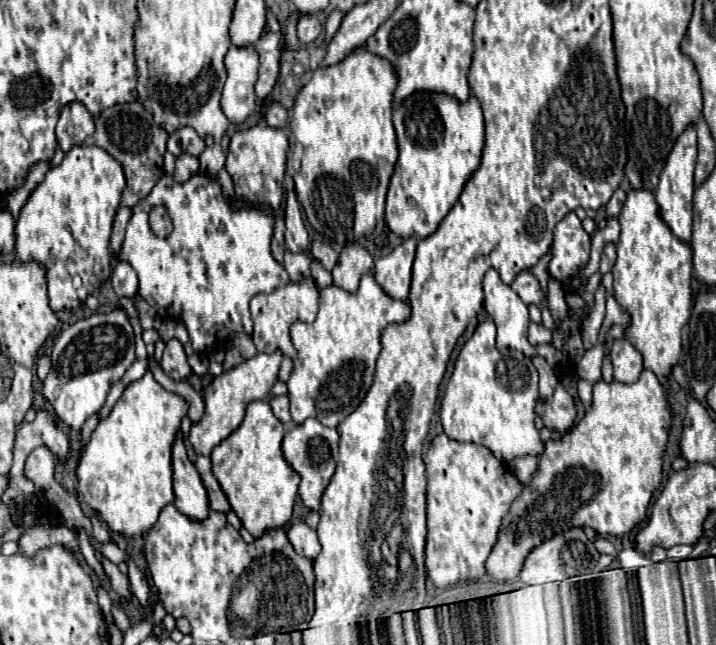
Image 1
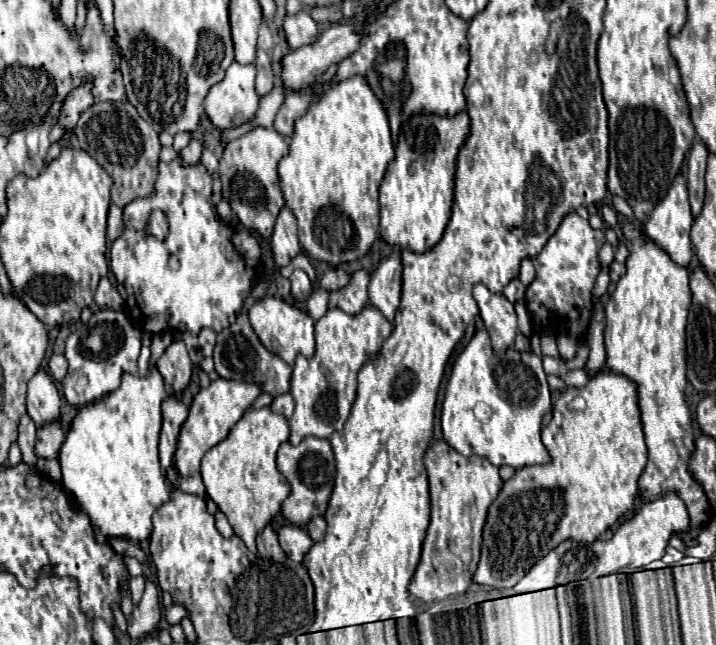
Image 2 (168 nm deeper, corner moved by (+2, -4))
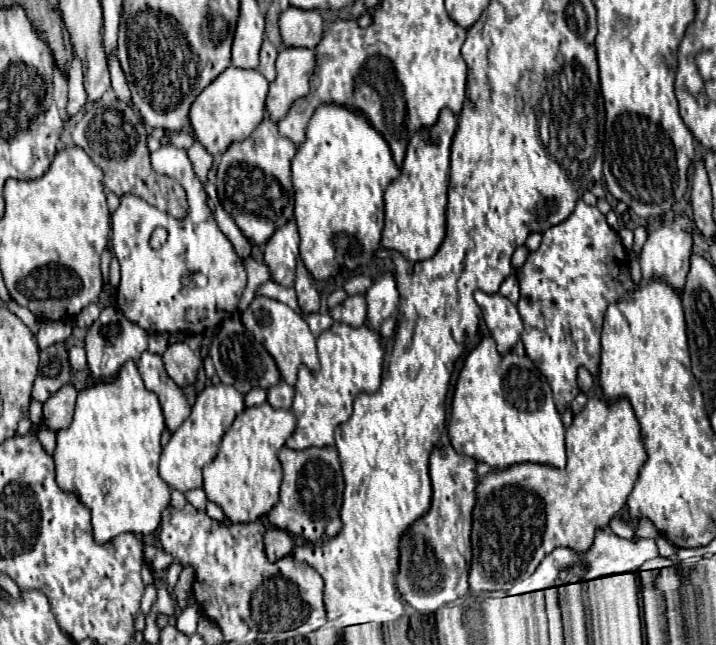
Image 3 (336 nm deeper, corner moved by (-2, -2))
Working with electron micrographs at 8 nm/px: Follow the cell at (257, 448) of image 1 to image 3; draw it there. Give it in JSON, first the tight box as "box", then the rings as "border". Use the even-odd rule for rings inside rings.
{"box":[204,402,294,522],"border":[[[268,402],[244,408],[226,430],[218,456],[204,468],[204,492],[208,500],[218,504],[232,522],[254,522],[268,514],[278,502],[282,466],[276,454],[294,430],[294,414],[290,410],[276,410]]]}

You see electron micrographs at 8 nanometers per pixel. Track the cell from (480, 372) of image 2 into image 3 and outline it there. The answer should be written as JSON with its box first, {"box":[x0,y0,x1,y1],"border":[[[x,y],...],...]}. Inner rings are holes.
{"box":[447,336,564,470],"border":[[[490,336],[464,360],[447,426],[454,450],[496,470],[522,462],[564,468],[564,426],[554,406],[548,380],[528,356],[518,356],[518,364],[504,364],[502,360]]]}

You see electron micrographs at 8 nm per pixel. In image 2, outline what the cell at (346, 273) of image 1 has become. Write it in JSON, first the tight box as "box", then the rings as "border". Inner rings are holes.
{"box":[330,270,370,314],"border":[[[356,270],[344,288],[330,292],[330,308],[340,308],[348,314],[358,314],[368,304],[368,280],[370,274],[366,270]]]}

